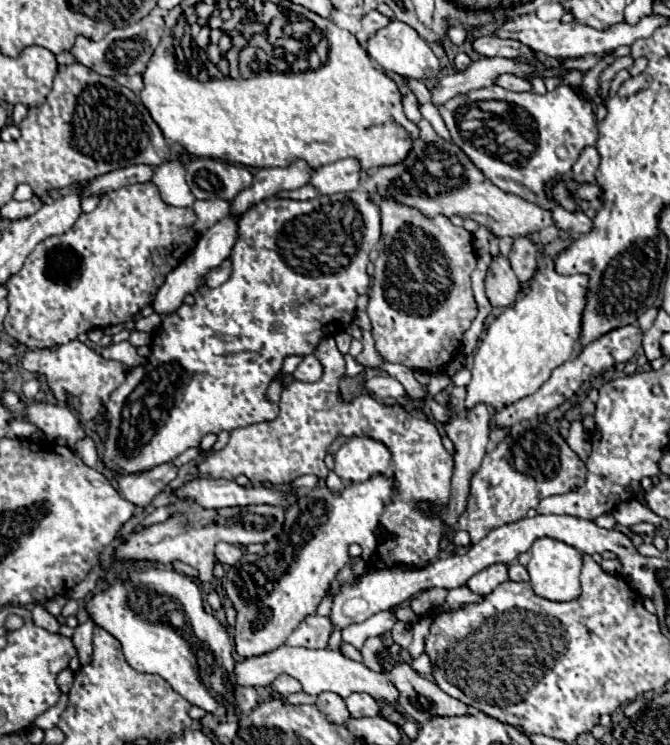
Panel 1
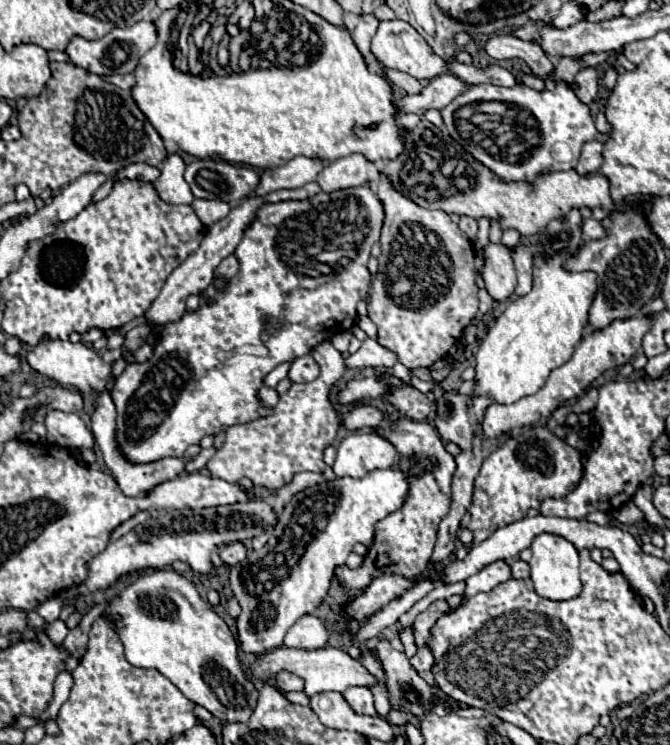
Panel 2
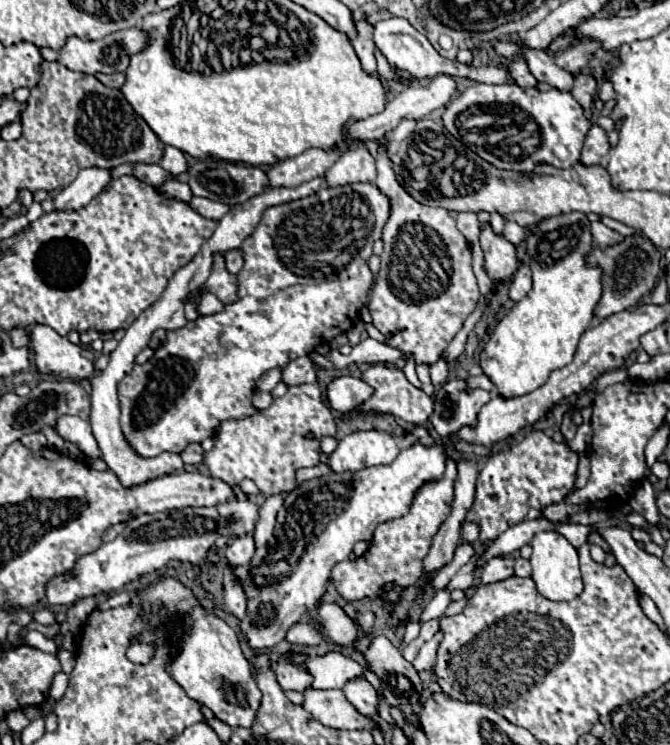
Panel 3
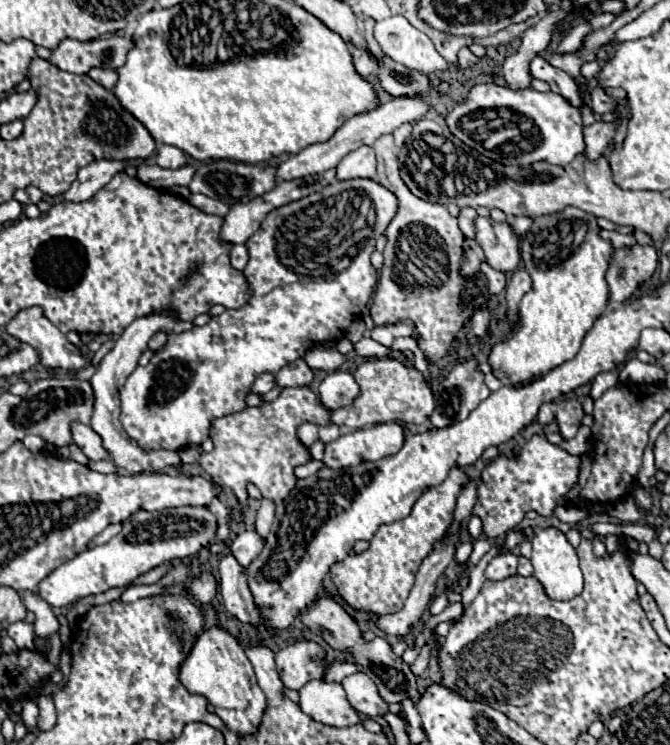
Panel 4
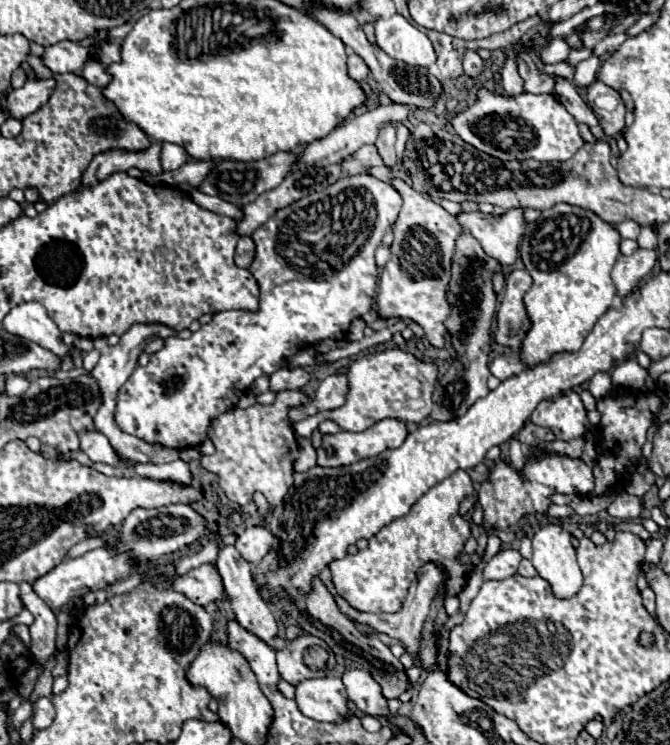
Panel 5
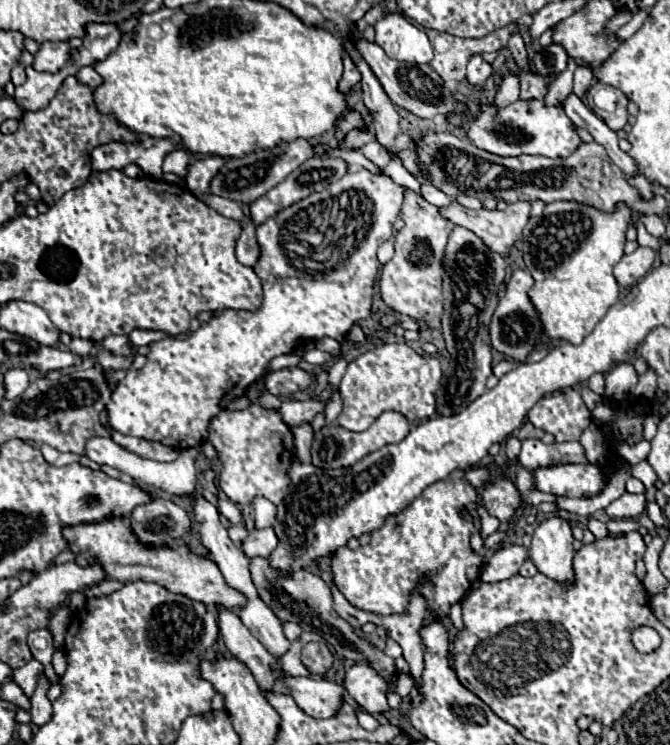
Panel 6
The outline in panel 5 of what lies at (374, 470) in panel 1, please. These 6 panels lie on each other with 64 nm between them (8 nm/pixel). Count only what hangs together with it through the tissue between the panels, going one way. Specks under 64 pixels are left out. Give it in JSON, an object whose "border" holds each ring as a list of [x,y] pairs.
{"border":[[[394,418],[380,420],[364,432],[338,432],[334,436],[322,436],[322,446],[316,450],[318,464],[320,466],[334,466],[334,468],[336,466],[348,466],[348,464],[354,464],[356,460],[372,458],[384,450],[398,448],[406,440],[406,436],[408,436],[406,424],[400,420],[394,420]]]}

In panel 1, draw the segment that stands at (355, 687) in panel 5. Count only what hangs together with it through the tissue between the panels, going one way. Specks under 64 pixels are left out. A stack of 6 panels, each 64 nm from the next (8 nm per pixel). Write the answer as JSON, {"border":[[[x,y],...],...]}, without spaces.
{"border":[[[352,694],[346,698],[346,706],[352,718],[364,718],[364,716],[378,716],[380,706],[372,696],[368,694]]]}

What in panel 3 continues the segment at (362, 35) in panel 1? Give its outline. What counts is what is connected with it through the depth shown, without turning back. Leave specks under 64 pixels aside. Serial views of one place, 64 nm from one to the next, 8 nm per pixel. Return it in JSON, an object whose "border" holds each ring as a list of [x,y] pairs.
{"border":[[[366,18],[356,22],[356,38],[352,40],[352,46],[362,62],[362,68],[368,74],[376,74],[376,58],[374,58],[374,42],[372,42],[374,26],[368,24]]]}

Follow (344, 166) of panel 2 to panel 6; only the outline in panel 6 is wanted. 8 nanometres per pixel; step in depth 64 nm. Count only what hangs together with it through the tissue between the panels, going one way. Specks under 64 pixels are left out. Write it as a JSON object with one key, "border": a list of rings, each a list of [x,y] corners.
{"border":[[[378,142],[366,144],[366,146],[362,148],[362,154],[364,154],[368,160],[372,160],[374,164],[378,164],[378,166],[386,166],[386,164],[392,160],[392,154],[388,154]]]}

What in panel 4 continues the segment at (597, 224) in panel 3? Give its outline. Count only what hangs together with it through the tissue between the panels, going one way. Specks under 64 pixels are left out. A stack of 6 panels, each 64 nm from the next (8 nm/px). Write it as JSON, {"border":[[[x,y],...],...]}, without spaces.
{"border":[[[600,230],[600,236],[604,240],[608,240],[614,248],[628,248],[628,246],[634,246],[636,244],[634,236],[620,234],[620,232],[614,232],[614,230]]]}

